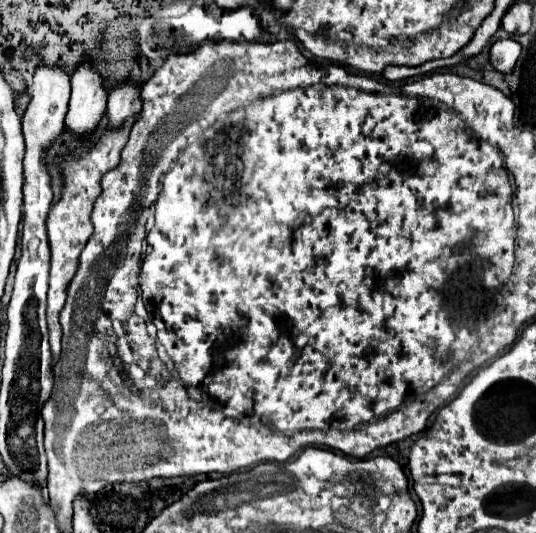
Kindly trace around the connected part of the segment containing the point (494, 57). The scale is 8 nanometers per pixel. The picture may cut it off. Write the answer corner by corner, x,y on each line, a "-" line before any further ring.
498,40
490,48
490,64
496,72
510,74
520,56
520,44
516,40

